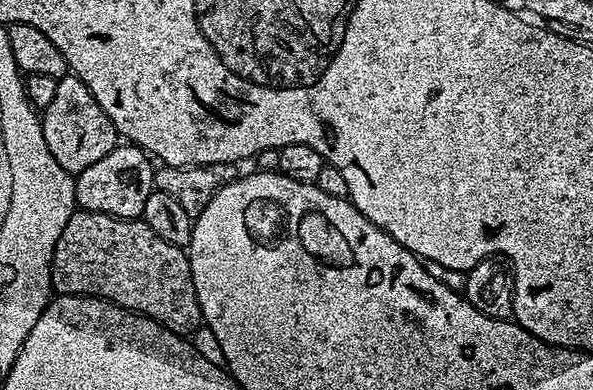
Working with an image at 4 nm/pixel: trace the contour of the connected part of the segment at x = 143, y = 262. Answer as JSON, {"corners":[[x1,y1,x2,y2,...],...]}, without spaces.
{"corners":[[75,210,68,218,64,230,54,247,50,263,50,286,55,293,64,296,101,296,111,300,129,312,152,318,161,326,189,337,204,324,200,302,196,298,196,286,192,282,189,255,183,249,164,242,156,230,149,228,141,218,121,220,99,212]]}

